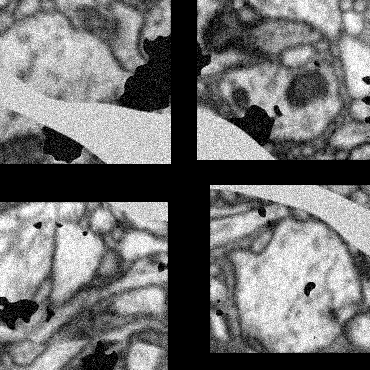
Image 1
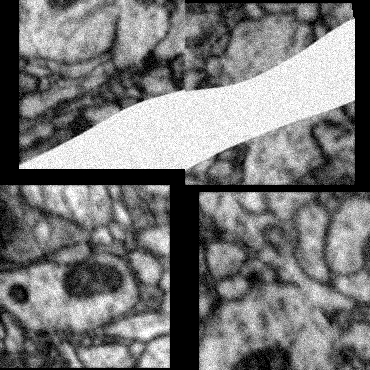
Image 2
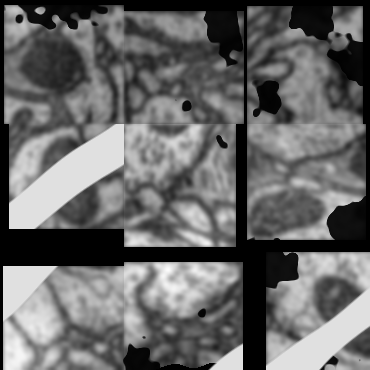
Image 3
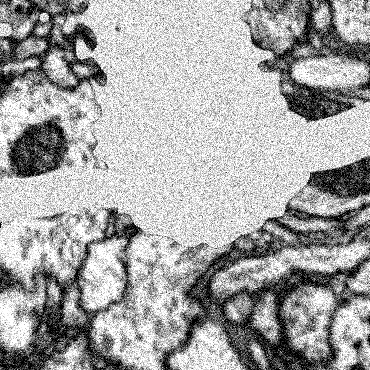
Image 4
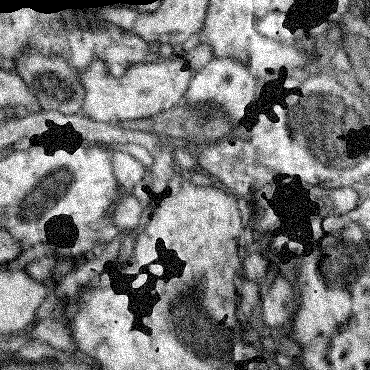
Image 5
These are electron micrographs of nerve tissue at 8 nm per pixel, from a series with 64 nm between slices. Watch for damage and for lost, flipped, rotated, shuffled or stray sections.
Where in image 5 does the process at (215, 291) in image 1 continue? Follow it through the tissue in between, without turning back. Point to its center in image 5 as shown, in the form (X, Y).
(256, 267)

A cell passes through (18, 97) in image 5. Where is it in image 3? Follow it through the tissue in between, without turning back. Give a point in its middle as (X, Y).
(220, 173)

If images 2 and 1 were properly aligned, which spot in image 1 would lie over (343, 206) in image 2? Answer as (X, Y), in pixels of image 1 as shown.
(154, 4)

